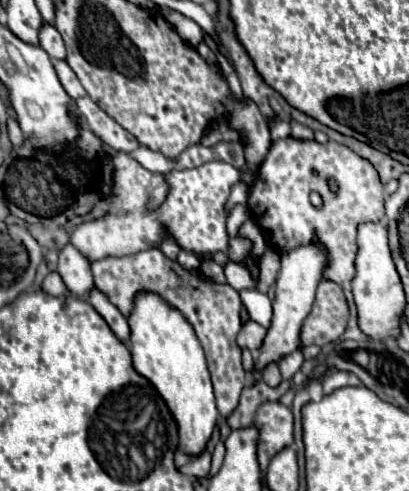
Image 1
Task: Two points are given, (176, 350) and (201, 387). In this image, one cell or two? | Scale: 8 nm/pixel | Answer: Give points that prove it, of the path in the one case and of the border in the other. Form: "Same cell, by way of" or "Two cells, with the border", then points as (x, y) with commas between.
Same cell, by way of (189, 370)

